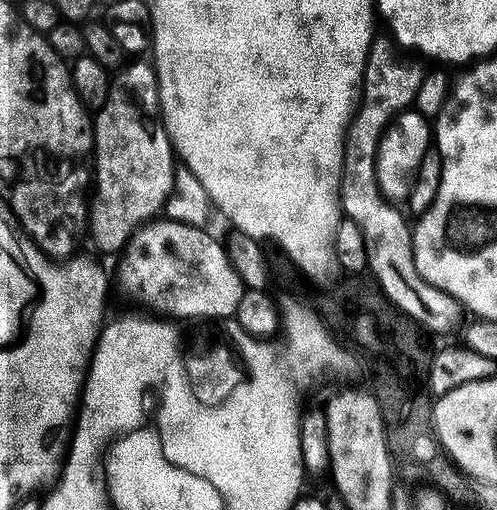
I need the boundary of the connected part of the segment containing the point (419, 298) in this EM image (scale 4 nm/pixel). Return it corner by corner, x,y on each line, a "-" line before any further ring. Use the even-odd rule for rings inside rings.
373,38
372,47
368,50
364,77
362,80
362,94
358,100
356,114
352,116
352,123
348,127
348,136
344,138
344,168
340,178
340,206
343,214
353,219
366,241
368,250
368,267
372,271
371,278
375,280
384,296
392,302
398,310
404,312
413,323
419,325
425,332
428,331
452,331
456,326
461,326
460,318
466,315
465,308
461,307
458,300
450,297
442,289
430,285
418,273
414,265
414,253
412,252
412,227
404,220
405,212
399,211
399,206
393,205
385,199
376,180
376,154
380,138
384,135
389,123
402,111
407,111
416,102
416,94
425,77
425,68
420,68
416,63
407,63
400,59
397,44
391,38

